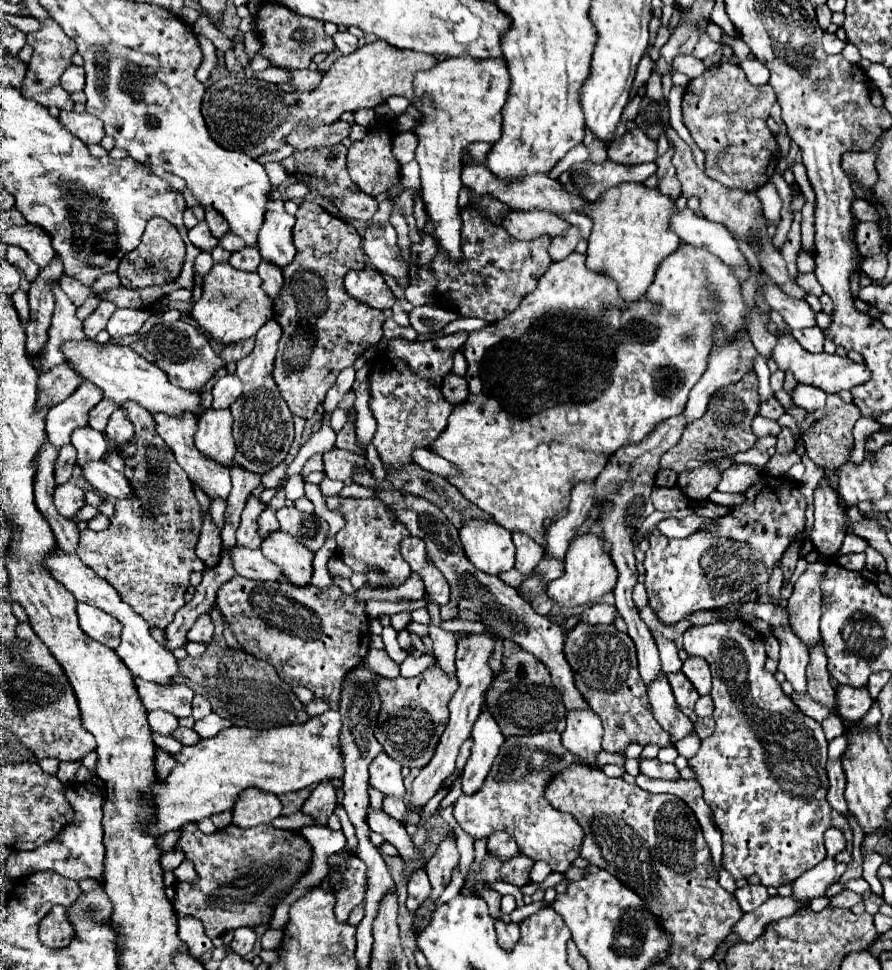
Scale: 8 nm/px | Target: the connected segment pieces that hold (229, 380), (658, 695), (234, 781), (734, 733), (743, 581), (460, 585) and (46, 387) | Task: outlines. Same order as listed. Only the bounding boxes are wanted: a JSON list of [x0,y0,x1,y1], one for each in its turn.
[[213,374,243,408],[647,674,693,744],[147,710,343,836],[683,620,853,888],[645,474,805,624],[353,468,589,712],[37,364,83,408]]

